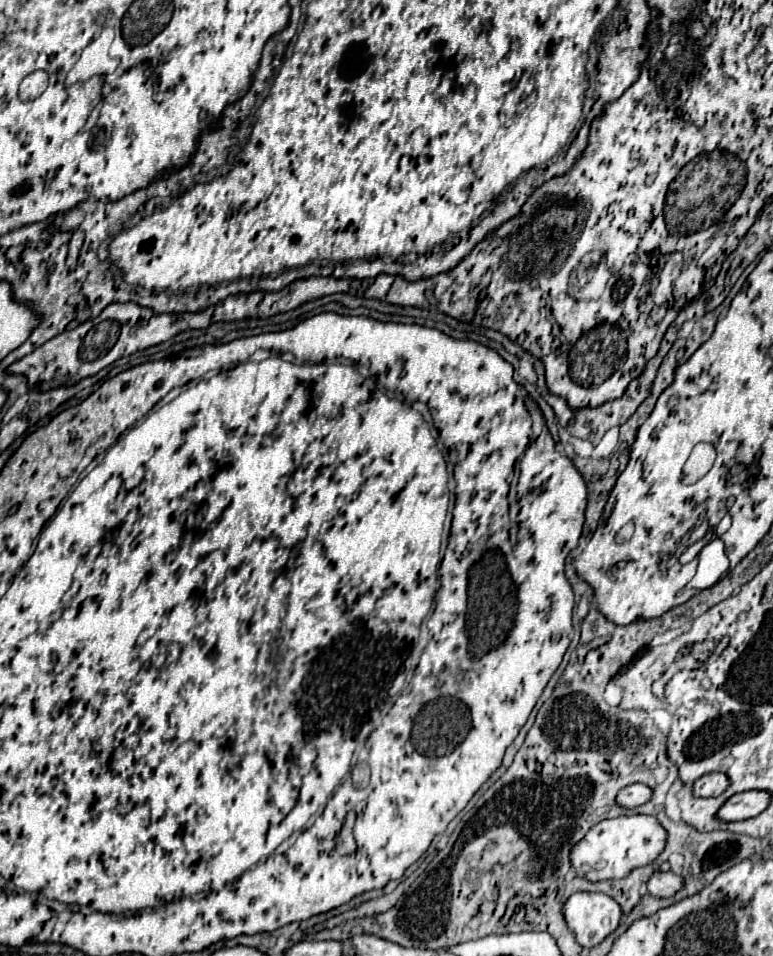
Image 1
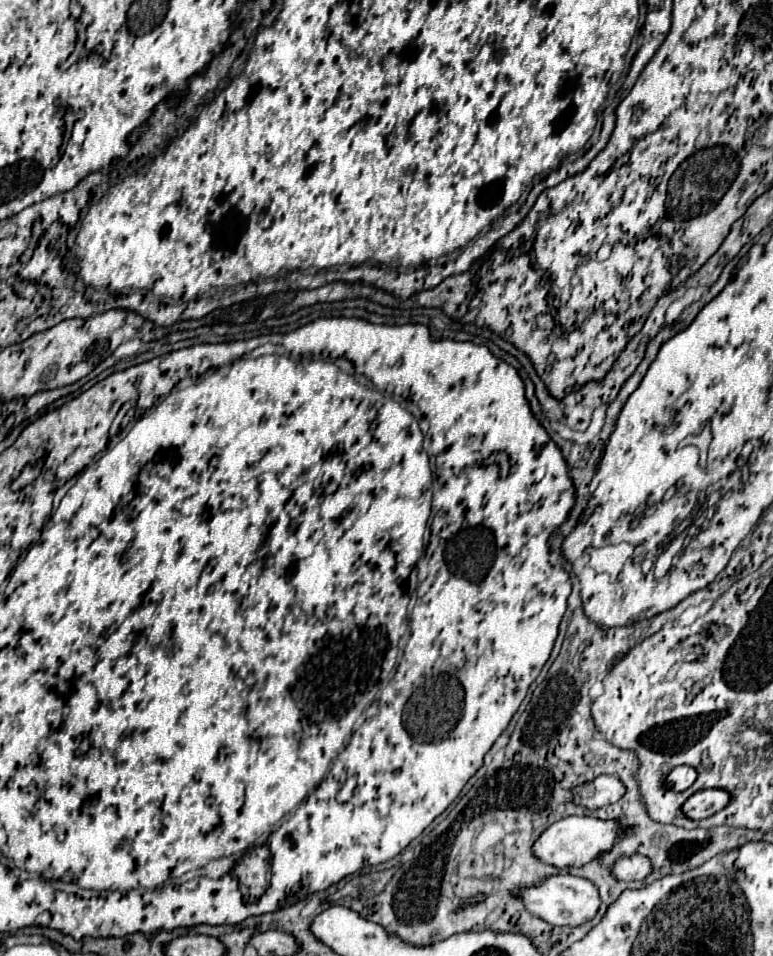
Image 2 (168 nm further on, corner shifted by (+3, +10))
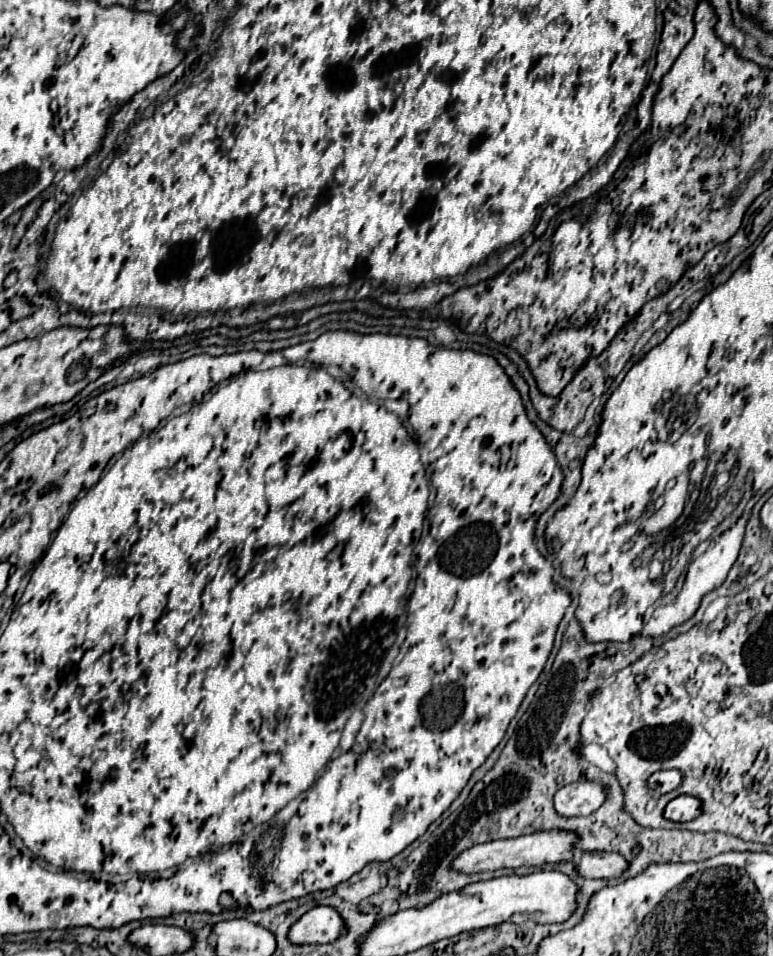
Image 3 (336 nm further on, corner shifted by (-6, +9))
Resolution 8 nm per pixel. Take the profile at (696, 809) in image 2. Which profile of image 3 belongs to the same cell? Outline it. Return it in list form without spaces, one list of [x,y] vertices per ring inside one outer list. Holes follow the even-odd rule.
[[[679,795],[671,799],[663,809],[663,817],[669,821],[691,821],[697,815],[699,815],[699,801],[687,795]]]

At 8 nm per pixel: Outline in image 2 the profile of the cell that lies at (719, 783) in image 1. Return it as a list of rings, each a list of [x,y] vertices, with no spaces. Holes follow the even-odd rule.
[[[676,766],[666,778],[666,786],[672,788],[672,790],[682,792],[682,790],[690,788],[696,782],[696,776],[698,776],[696,768],[692,768],[692,766]]]

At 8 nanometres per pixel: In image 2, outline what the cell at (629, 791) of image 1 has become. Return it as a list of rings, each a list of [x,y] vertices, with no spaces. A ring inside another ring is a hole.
[[[598,776],[574,790],[574,802],[586,808],[598,808],[618,802],[626,794],[626,786],[616,776]]]

